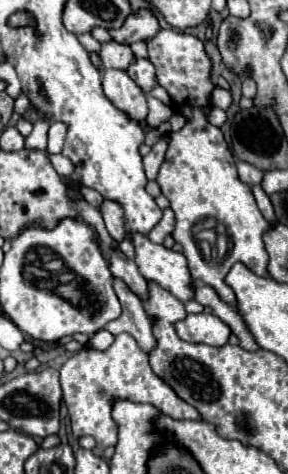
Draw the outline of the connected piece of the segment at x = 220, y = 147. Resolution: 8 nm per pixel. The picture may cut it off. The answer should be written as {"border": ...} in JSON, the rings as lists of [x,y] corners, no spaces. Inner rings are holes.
{"border":[[[165,28],[147,42],[149,60],[157,70],[157,84],[161,84],[171,98],[173,110],[181,114],[187,122],[179,132],[169,132],[171,146],[167,146],[167,158],[159,170],[157,182],[163,196],[171,202],[175,212],[175,230],[173,240],[183,246],[183,254],[189,264],[191,278],[195,282],[205,282],[217,290],[217,294],[227,302],[235,304],[233,290],[223,282],[225,274],[235,262],[243,262],[255,274],[267,276],[267,252],[263,246],[263,232],[269,228],[269,222],[259,212],[251,188],[243,184],[237,176],[235,158],[223,138],[221,128],[207,122],[211,114],[211,92],[215,84],[211,80],[211,58],[205,52],[203,42],[195,34],[187,34],[175,28]],[[203,218],[215,218],[227,228],[227,246],[219,256],[207,258],[193,238],[193,224]]]}

